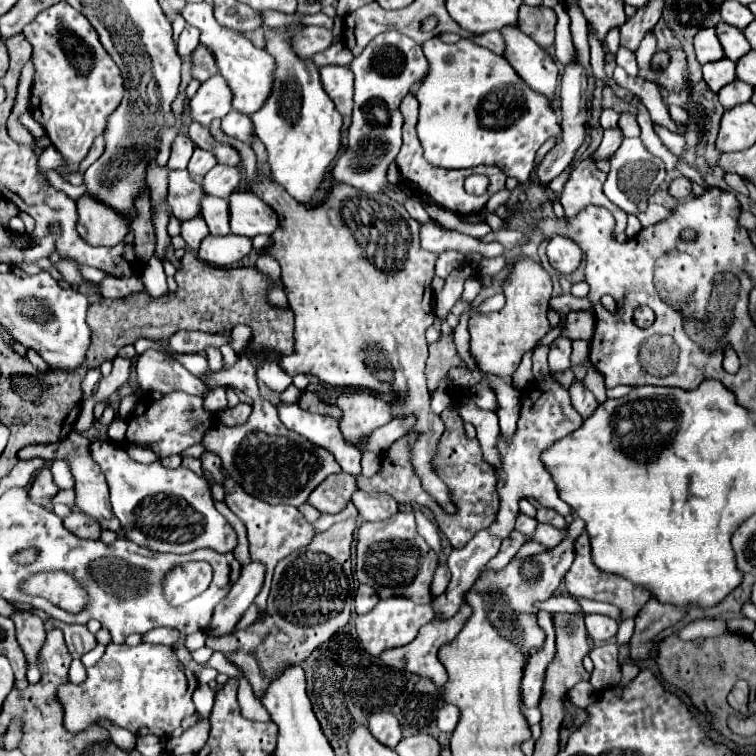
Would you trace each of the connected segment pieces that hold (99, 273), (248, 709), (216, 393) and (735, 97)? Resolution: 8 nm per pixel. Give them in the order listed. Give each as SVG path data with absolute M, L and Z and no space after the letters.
M64 257L63 259L74 262L76 264L78 270L80 271L81 275L87 280L99 283L104 278L107 277L107 274L105 274L105 272L103 272L102 270L80 264L80 263L70 259L69 257Z
M239 678L238 687L238 702L241 708L241 714L245 718L258 721L268 722L271 721L270 715L267 710L263 707L257 698L253 694L251 685L245 678Z
M217 386L217 388L211 388L209 396L203 400L203 408L207 412L219 412L225 404L227 404L227 398L225 398L225 386Z
M735 80L719 90L719 102L723 104L723 108L733 108L737 104L749 102L751 94L753 94L753 88L747 82Z

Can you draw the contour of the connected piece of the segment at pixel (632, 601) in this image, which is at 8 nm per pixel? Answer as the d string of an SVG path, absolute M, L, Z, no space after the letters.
M583 532L575 542L575 562L569 568L569 572L565 574L565 586L571 596L583 596L583 598L591 598L591 600L599 600L599 602L607 602L607 604L617 606L621 610L619 620L635 618L635 614L641 610L641 606L651 598L651 592L647 588L635 586L623 576L607 574L607 572L595 568L595 562L591 560L591 546L589 546L587 532Z

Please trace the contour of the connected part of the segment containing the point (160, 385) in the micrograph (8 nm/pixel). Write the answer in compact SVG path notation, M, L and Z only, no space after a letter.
M145 350L143 354L139 354L135 370L137 382L145 392L157 390L167 394L173 390L183 390L201 398L205 398L209 392L205 382L187 372L175 358L167 360L167 354L159 350Z

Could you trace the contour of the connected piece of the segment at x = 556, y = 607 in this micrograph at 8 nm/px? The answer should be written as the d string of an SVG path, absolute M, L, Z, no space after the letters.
M555 594L547 602L537 602L535 608L547 612L581 612L579 604L569 594Z

